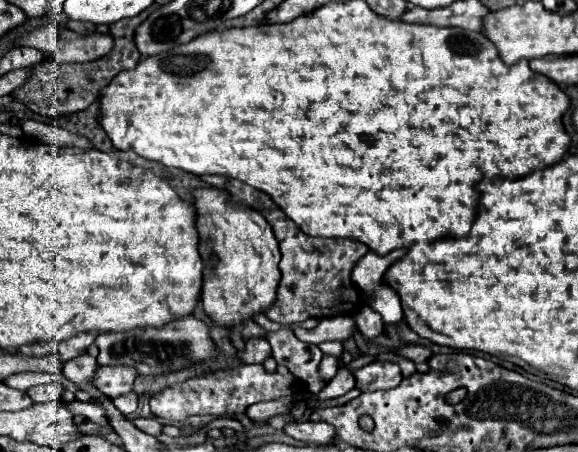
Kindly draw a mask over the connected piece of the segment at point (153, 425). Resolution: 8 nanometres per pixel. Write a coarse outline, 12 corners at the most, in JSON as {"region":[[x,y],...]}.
{"region":[[136,418],[134,426],[158,436],[162,424],[154,418]]}

